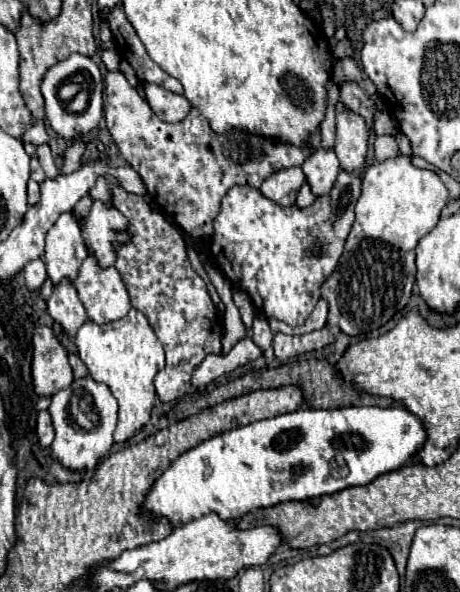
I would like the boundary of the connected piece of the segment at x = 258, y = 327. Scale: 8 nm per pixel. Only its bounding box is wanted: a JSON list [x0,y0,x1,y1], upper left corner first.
[251,315,273,351]

